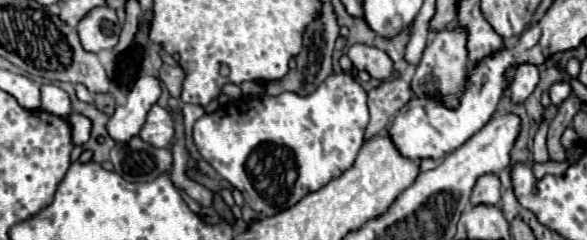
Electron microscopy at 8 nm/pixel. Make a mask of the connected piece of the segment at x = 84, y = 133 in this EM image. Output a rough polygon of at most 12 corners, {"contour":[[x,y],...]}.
{"contour":[[72,114],[74,144],[86,144],[92,122],[82,114]]}

